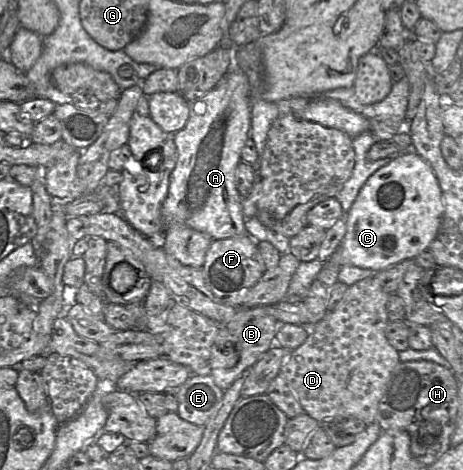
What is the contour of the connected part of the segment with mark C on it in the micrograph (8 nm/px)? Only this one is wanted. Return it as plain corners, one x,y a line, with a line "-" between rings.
409,150
376,171
360,190
345,215
346,233
332,256
333,263
379,272
428,250
436,238
444,203
432,167

